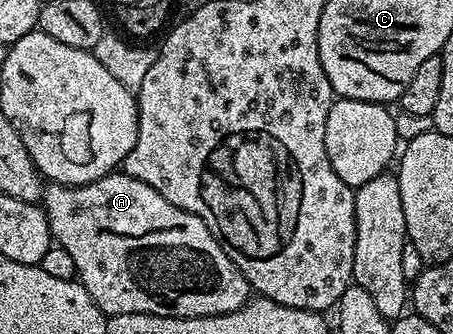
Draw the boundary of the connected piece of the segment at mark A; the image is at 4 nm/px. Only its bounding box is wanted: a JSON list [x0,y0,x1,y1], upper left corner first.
[43,172,251,318]

